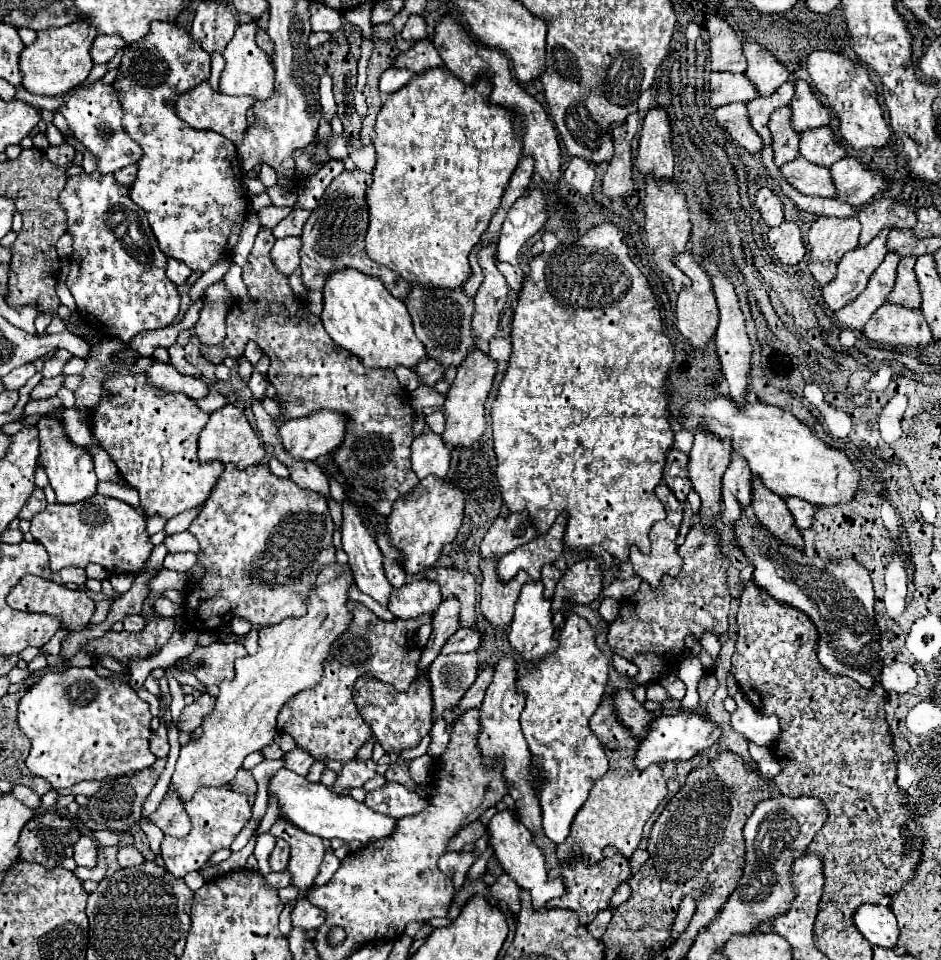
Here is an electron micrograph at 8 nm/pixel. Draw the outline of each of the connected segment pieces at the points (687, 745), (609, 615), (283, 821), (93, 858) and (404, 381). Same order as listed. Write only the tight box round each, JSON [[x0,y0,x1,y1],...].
[[635,712,721,768],[599,598,619,624],[271,816,325,892],[73,836,97,868],[395,366,419,392]]

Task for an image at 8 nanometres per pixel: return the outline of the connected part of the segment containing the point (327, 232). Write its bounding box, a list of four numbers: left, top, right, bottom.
[301,170,413,300]

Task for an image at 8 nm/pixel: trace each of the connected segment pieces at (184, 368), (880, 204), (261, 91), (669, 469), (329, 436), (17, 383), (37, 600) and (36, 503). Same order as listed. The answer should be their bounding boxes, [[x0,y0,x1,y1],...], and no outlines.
[[169,344,203,378],[857,198,917,246],[221,20,273,100],[663,450,691,502],[279,410,345,460],[3,364,37,390],[7,574,95,632],[19,488,47,520]]

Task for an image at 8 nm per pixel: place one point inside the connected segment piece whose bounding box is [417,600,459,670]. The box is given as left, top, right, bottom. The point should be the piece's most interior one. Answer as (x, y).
(446, 620)

